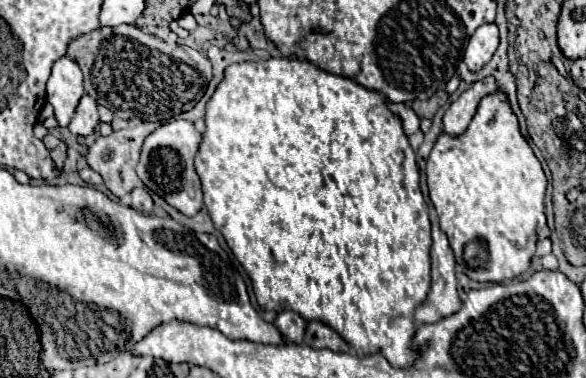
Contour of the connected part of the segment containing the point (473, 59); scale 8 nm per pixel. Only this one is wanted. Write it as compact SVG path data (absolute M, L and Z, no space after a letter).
M494 23L482 25L476 29L476 33L470 37L470 43L466 47L466 55L464 55L464 63L468 65L470 71L480 71L490 57L494 55L494 51L498 49L498 27Z

